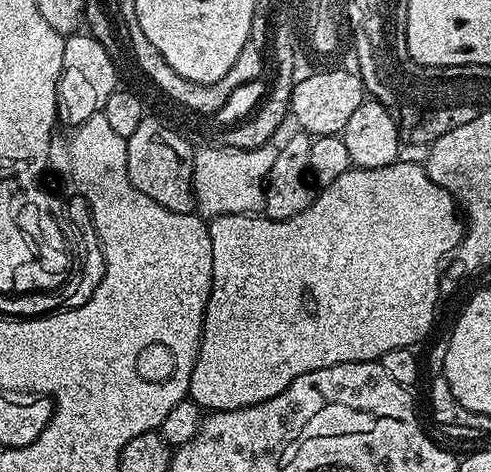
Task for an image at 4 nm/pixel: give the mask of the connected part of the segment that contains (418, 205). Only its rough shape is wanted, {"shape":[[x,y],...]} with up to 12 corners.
{"shape":[[421,163],[208,222],[208,412],[432,330],[466,226]]}

